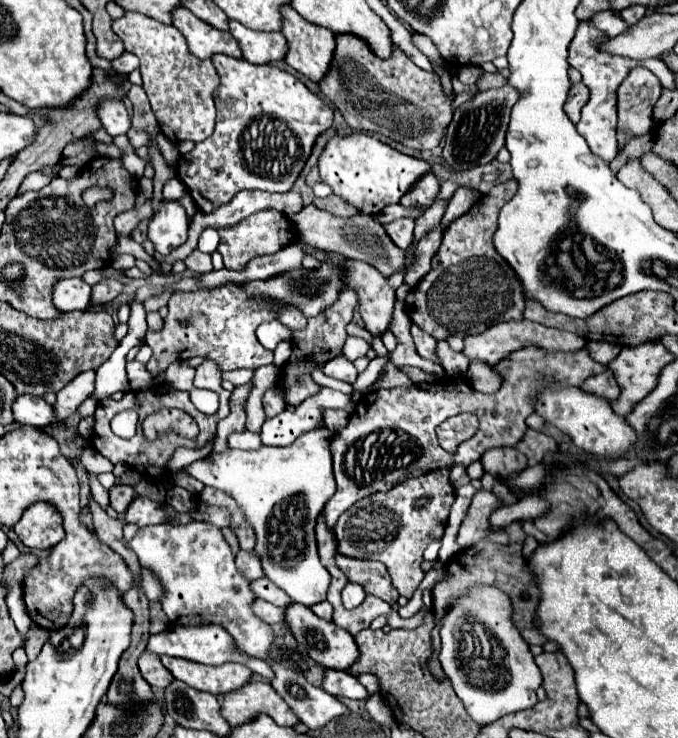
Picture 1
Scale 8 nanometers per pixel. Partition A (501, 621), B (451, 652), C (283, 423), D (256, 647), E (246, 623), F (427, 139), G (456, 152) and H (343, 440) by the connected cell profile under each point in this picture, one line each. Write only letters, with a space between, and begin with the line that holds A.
A B
C
D E
F
G
H

